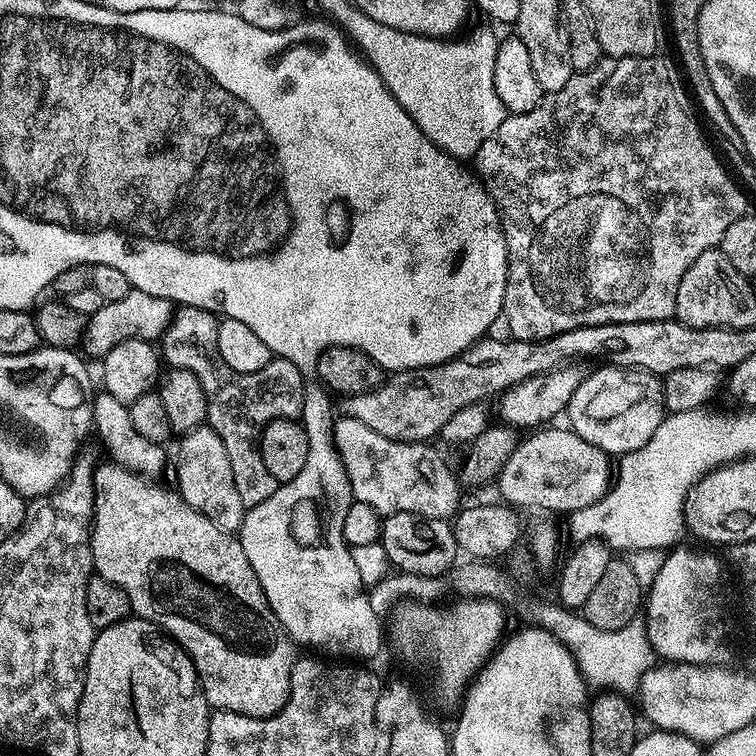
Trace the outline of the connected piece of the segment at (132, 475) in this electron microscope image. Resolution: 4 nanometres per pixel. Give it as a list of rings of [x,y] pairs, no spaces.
[[[97,463],[92,473],[92,482],[96,488],[96,503],[92,507],[90,539],[92,542],[92,567],[95,575],[106,578],[106,582],[114,582],[114,586],[118,586],[118,590],[126,590],[126,598],[130,598],[133,613],[139,619],[155,624],[161,632],[167,634],[183,648],[196,668],[196,679],[200,682],[200,691],[203,692],[213,709],[258,717],[272,716],[275,712],[280,712],[288,700],[290,674],[294,662],[298,659],[298,648],[288,636],[287,630],[275,617],[274,610],[271,609],[270,602],[267,601],[266,594],[263,593],[262,586],[259,585],[258,577],[254,574],[254,567],[250,566],[250,561],[246,558],[246,551],[242,548],[239,538],[233,533],[218,530],[218,526],[214,526],[214,522],[210,522],[210,518],[198,514],[198,510],[191,508],[181,498],[179,491],[173,490],[171,487],[169,487],[170,489],[163,488],[159,484],[161,482],[159,479],[141,476],[139,472],[132,472],[120,464]]]

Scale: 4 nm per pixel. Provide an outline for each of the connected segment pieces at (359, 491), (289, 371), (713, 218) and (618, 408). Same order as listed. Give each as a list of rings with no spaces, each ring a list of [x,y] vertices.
[[[344,414],[333,426],[333,442],[349,478],[353,500],[366,502],[381,517],[395,512],[409,512],[426,518],[448,520],[461,507],[459,481],[448,464],[428,442],[407,444],[391,440],[378,430],[370,430],[366,422]]]
[[[180,306],[173,311],[163,336],[158,341],[158,352],[168,368],[185,368],[190,370],[202,382],[206,394],[207,427],[212,428],[222,438],[226,446],[226,455],[230,457],[230,470],[234,470],[234,486],[242,498],[242,506],[249,509],[261,505],[274,494],[278,482],[262,466],[258,451],[260,431],[278,418],[294,420],[302,410],[303,382],[298,372],[298,364],[273,358],[262,370],[254,374],[238,374],[222,362],[218,354],[217,313],[204,308]]]
[[[660,55],[622,56],[609,63],[612,65],[605,72],[605,65],[598,63],[588,72],[575,73],[562,90],[547,93],[534,110],[517,116],[505,115],[502,126],[498,126],[498,130],[494,130],[494,134],[490,134],[490,138],[486,138],[486,142],[482,142],[476,152],[475,171],[492,195],[496,209],[500,211],[500,225],[504,228],[508,247],[508,277],[502,320],[503,323],[508,323],[507,335],[511,339],[549,340],[558,332],[578,330],[586,326],[673,319],[682,274],[686,274],[686,270],[694,266],[694,258],[698,258],[698,254],[711,248],[719,248],[722,234],[726,234],[728,227],[749,211],[749,197],[745,189],[737,183],[734,176],[732,181],[731,174],[724,169],[723,162],[708,145],[708,140],[696,121],[696,112],[691,104],[693,101],[677,61],[667,60]]]
[[[607,366],[597,372],[588,372],[584,381],[574,390],[574,398],[570,398],[566,413],[567,423],[572,431],[578,434],[598,450],[607,452],[609,457],[619,458],[627,452],[638,450],[638,446],[646,446],[650,438],[654,438],[654,430],[665,418],[664,410],[664,386],[661,377],[652,375],[651,372],[641,372],[639,368],[618,368]]]

